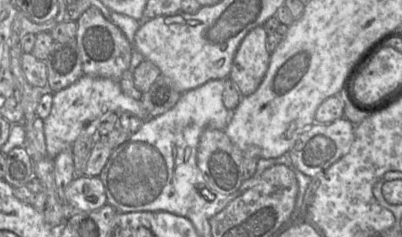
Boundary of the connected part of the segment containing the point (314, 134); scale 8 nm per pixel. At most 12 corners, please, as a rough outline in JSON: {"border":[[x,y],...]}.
{"border":[[342,117],[314,123],[289,151],[293,166],[314,177],[354,140]]}

